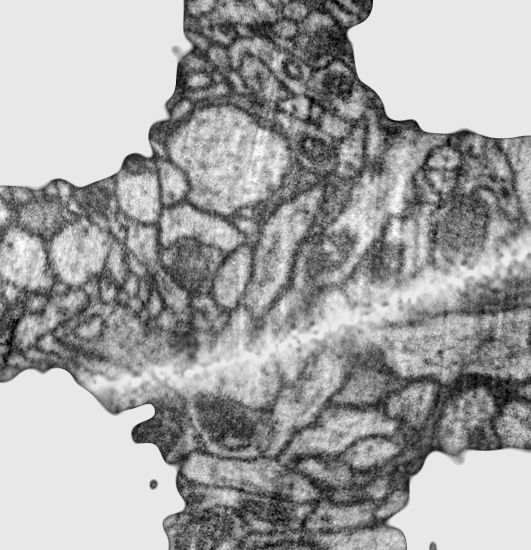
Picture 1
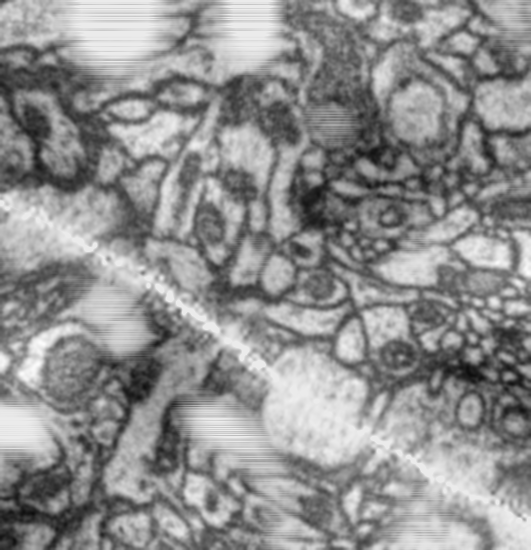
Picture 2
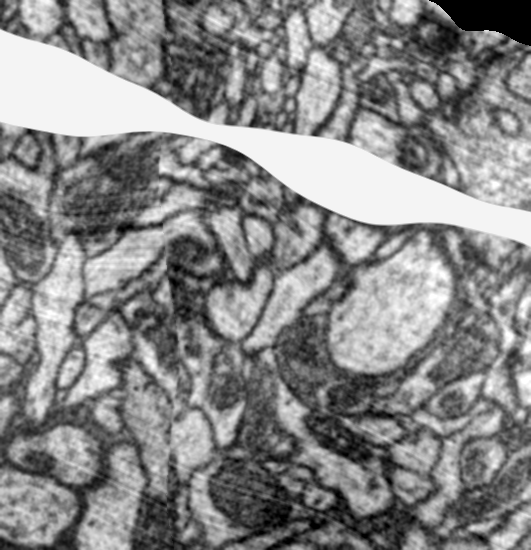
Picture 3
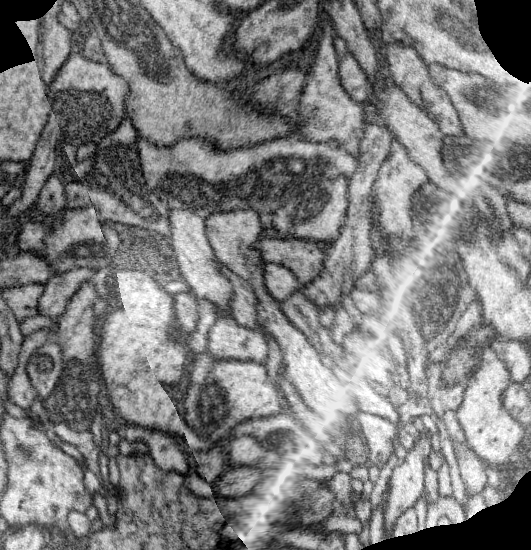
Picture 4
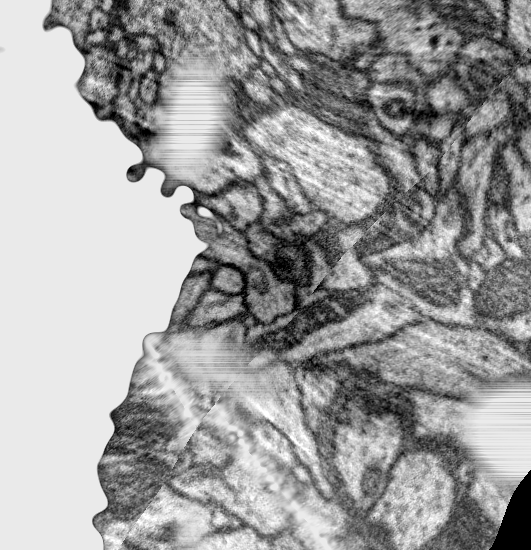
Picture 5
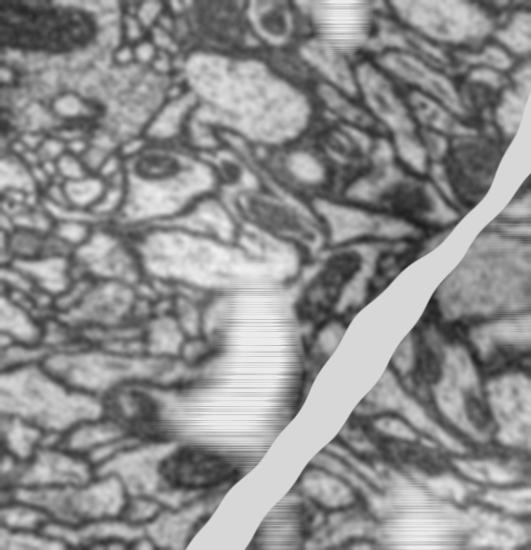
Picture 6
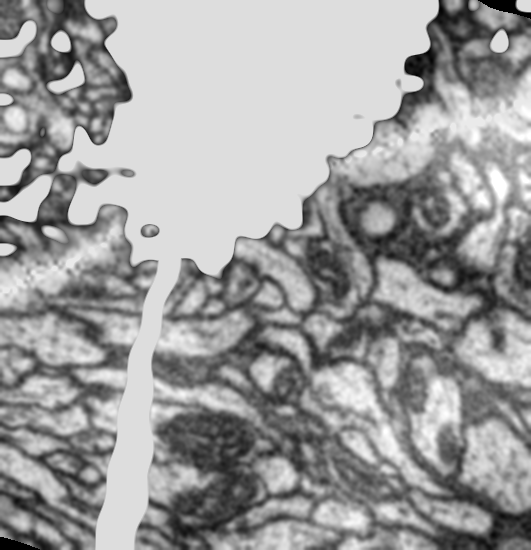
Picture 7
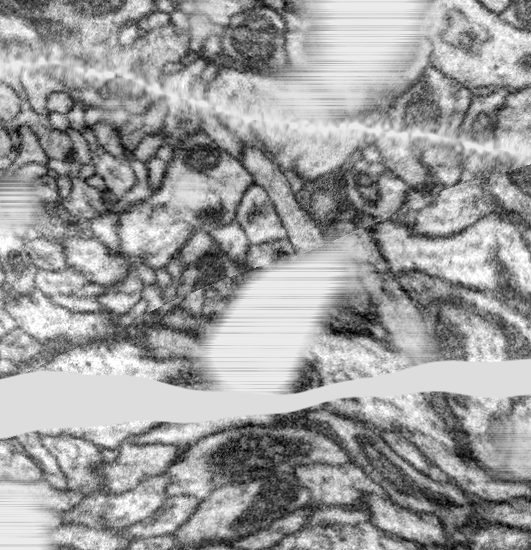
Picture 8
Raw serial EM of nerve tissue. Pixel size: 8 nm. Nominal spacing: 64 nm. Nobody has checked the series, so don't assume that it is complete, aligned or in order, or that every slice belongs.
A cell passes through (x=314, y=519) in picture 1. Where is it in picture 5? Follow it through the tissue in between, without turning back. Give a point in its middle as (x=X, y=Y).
(x=240, y=492)

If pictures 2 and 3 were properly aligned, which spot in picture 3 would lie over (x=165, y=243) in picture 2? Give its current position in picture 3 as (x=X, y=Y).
(x=193, y=332)

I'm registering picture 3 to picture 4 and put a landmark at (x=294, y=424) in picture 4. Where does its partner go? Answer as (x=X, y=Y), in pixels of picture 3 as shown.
(x=360, y=96)

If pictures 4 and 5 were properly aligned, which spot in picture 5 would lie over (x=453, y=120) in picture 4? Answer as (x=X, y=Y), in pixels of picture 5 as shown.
(x=186, y=486)

